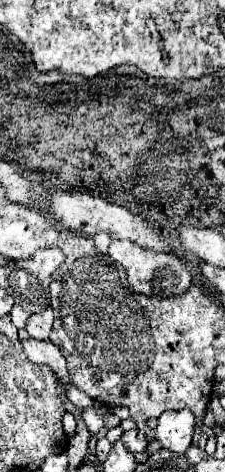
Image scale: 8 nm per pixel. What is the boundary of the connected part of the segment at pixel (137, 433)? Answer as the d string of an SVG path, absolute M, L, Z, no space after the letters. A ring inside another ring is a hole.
M140 429L126 431L126 433L122 435L122 441L128 445L128 449L130 449L132 453L142 453L142 451L148 447L148 439L146 439L144 431L140 431Z

